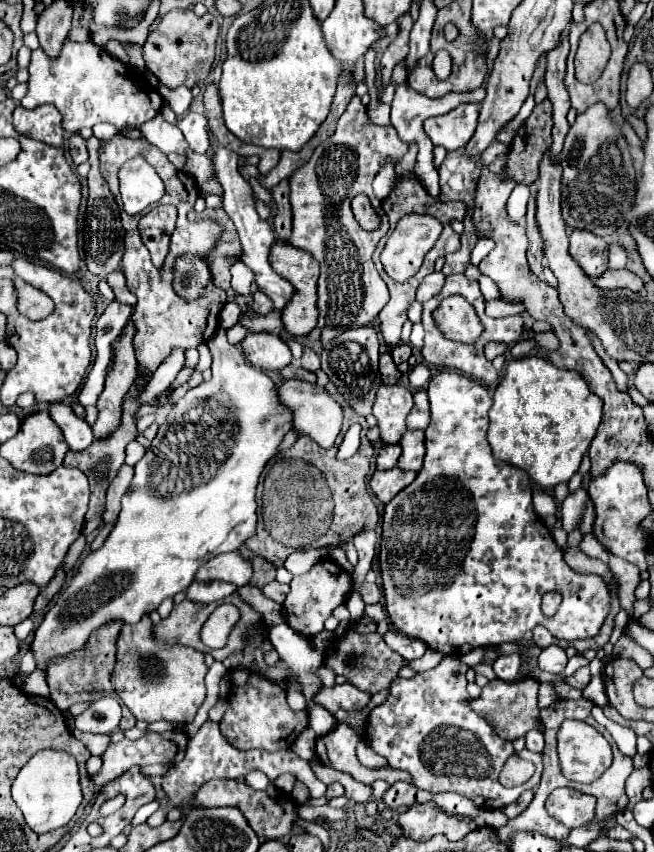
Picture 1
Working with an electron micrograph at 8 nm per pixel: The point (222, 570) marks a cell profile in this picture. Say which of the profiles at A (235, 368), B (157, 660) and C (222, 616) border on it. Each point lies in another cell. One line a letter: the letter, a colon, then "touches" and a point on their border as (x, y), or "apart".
A: touches (212, 558)
B: apart
C: apart

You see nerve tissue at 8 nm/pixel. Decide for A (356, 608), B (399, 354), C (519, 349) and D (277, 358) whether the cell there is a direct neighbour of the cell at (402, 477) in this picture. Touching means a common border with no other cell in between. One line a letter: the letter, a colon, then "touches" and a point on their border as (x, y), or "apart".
A: apart
B: apart
C: apart
D: apart

